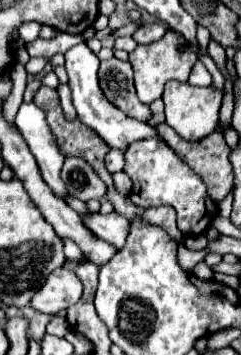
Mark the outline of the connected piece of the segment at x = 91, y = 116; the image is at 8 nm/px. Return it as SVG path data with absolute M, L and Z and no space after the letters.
M85 42L73 46L69 52L65 52L65 68L67 68L67 76L69 76L69 86L73 90L73 106L77 110L77 118L87 124L89 128L95 128L95 132L99 132L99 136L103 136L103 140L107 140L107 144L111 144L111 148L115 150L125 150L131 142L141 140L143 136L149 138L159 138L155 128L139 122L135 118L129 118L127 114L123 114L119 108L115 108L105 94L99 88L99 80L97 80L97 70L99 70L99 58L87 48Z

